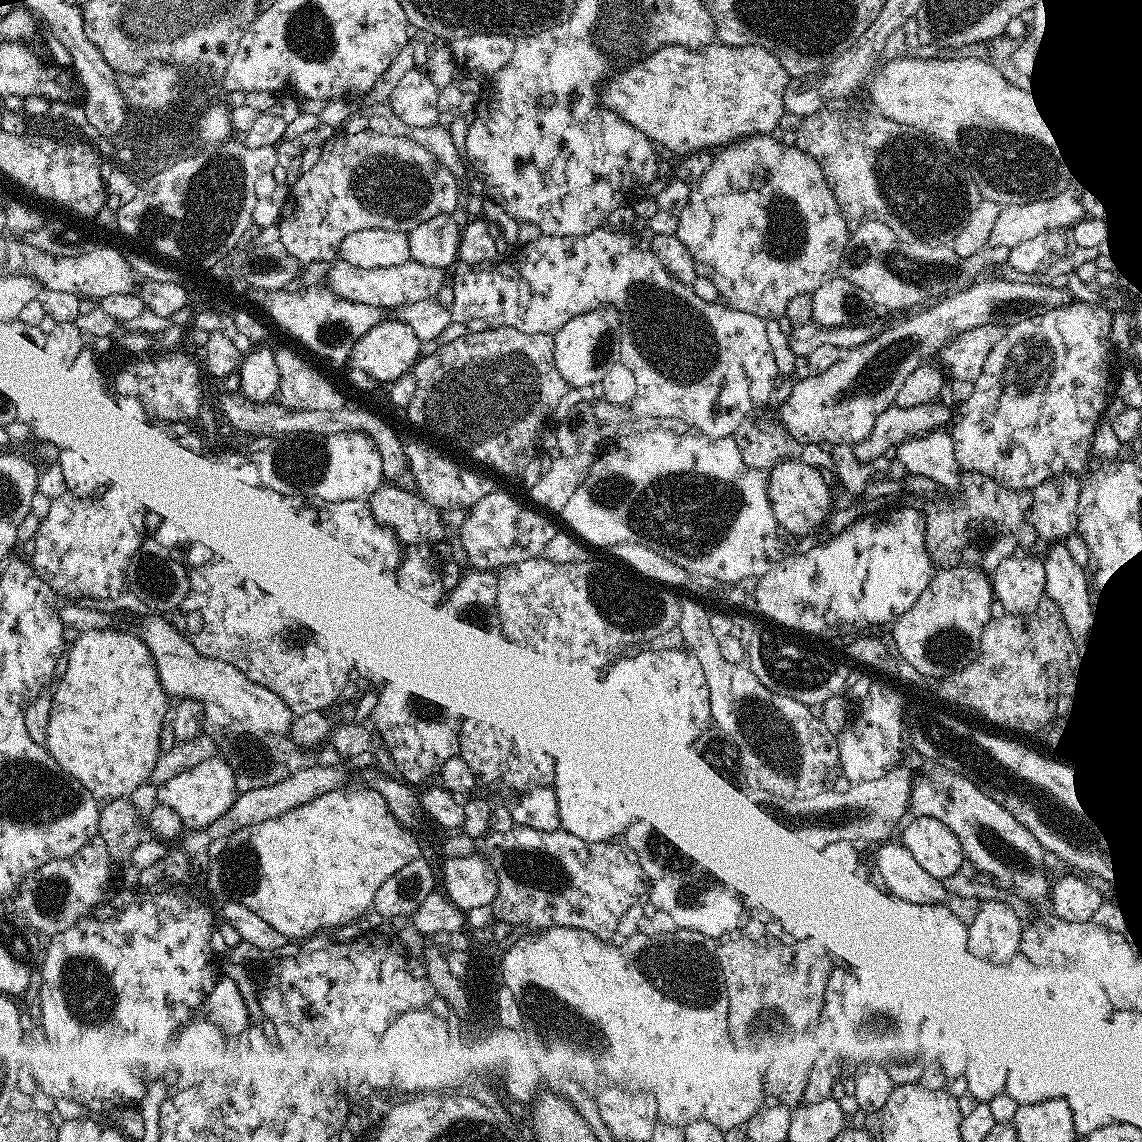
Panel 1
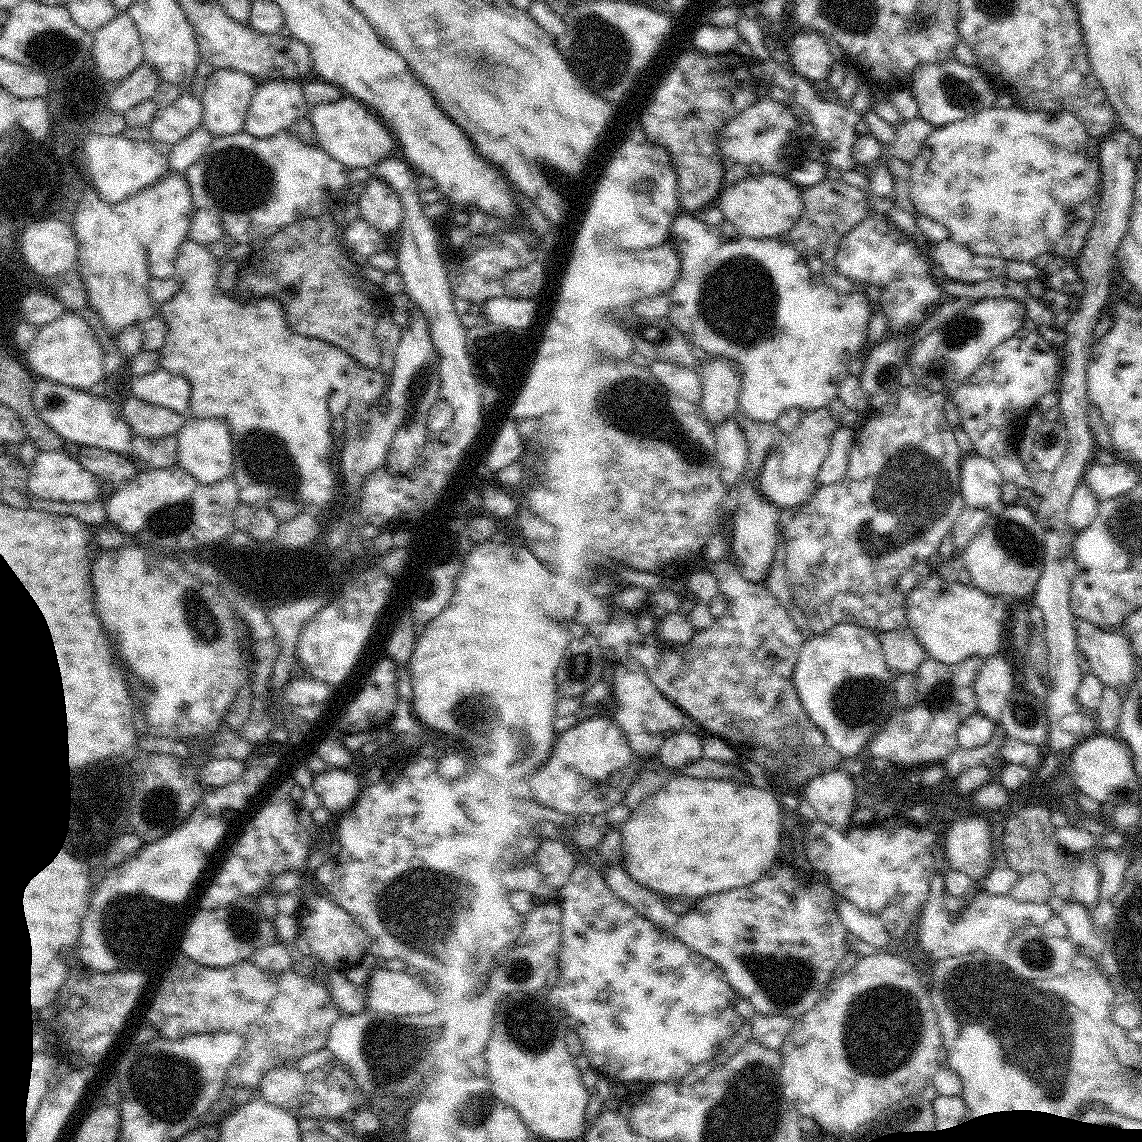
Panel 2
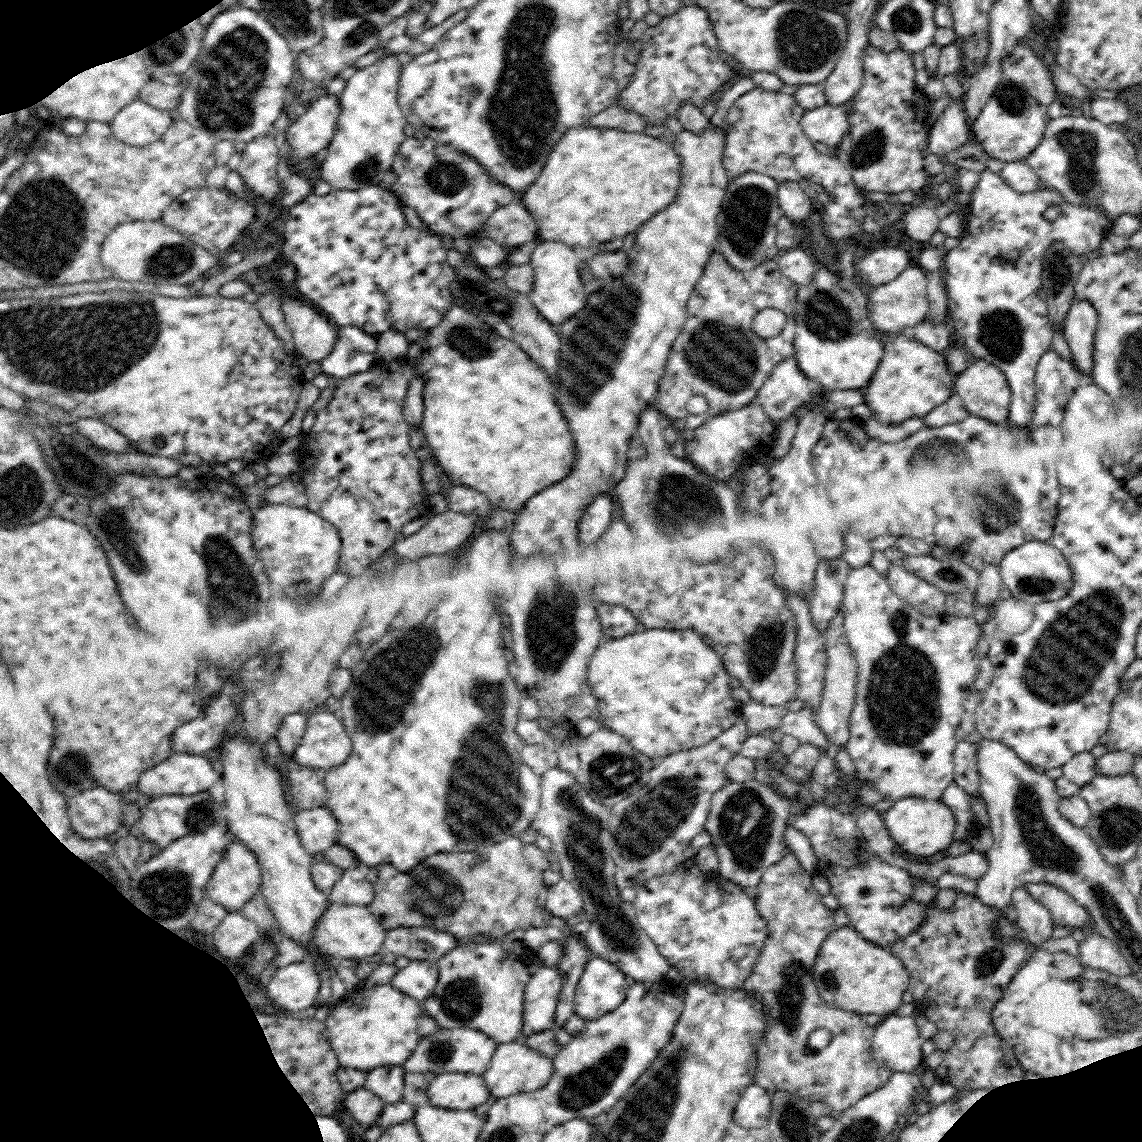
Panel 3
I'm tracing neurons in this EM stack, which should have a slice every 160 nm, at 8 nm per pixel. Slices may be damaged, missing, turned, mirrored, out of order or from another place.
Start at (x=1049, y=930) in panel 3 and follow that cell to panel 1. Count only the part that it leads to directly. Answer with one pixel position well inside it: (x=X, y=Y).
(x=893, y=426)

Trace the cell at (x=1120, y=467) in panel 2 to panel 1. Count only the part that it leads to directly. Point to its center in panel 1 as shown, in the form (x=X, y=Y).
(x=436, y=242)

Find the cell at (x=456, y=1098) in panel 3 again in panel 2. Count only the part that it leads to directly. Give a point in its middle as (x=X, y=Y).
(x=171, y=124)

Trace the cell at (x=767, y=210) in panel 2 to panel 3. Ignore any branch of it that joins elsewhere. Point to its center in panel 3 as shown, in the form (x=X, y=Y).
(x=920, y=827)

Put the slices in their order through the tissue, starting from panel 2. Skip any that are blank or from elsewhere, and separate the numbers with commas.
2, 1, 3

